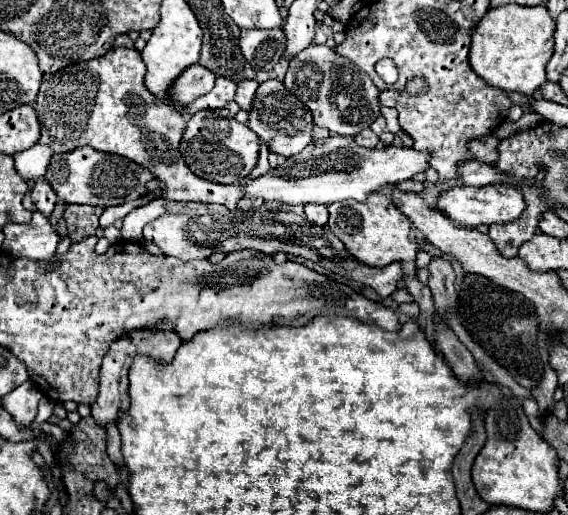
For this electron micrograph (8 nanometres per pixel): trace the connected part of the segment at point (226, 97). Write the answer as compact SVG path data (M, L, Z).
M217 78L215 88L209 94L197 98L191 106L187 106L185 112L193 114L193 112L205 110L205 108L225 108L231 100L235 100L235 90L237 90L237 86L231 80Z

